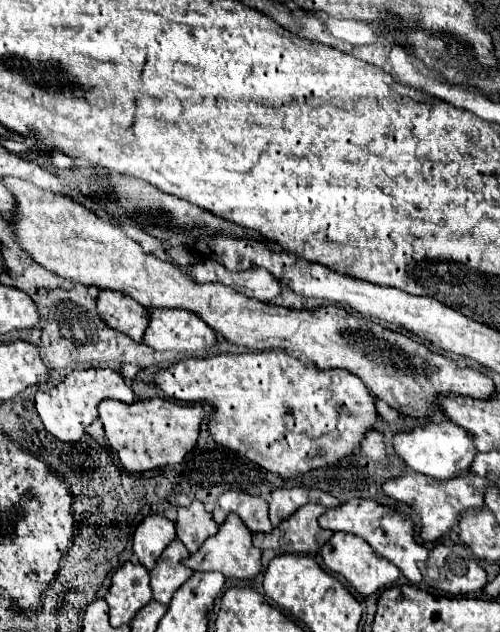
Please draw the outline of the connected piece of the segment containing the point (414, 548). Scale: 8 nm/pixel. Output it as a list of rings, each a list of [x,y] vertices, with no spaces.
[[[350,499],[344,505],[332,507],[328,509],[322,519],[320,519],[322,529],[330,529],[330,531],[344,531],[344,533],[352,533],[358,535],[362,539],[366,539],[370,543],[370,547],[382,555],[384,559],[392,561],[414,585],[418,585],[422,581],[422,573],[418,569],[418,563],[426,561],[428,551],[416,543],[414,539],[414,523],[408,515],[398,513],[396,509],[378,505],[376,501],[366,501],[366,499]]]

